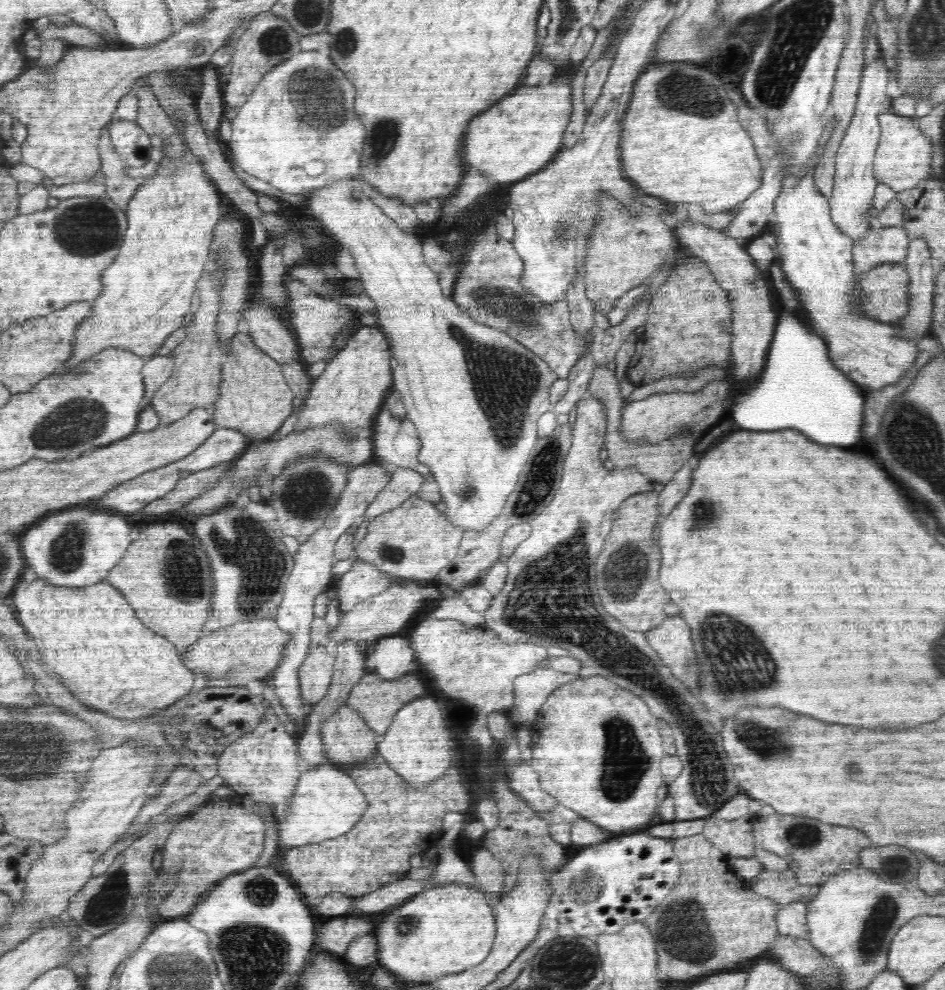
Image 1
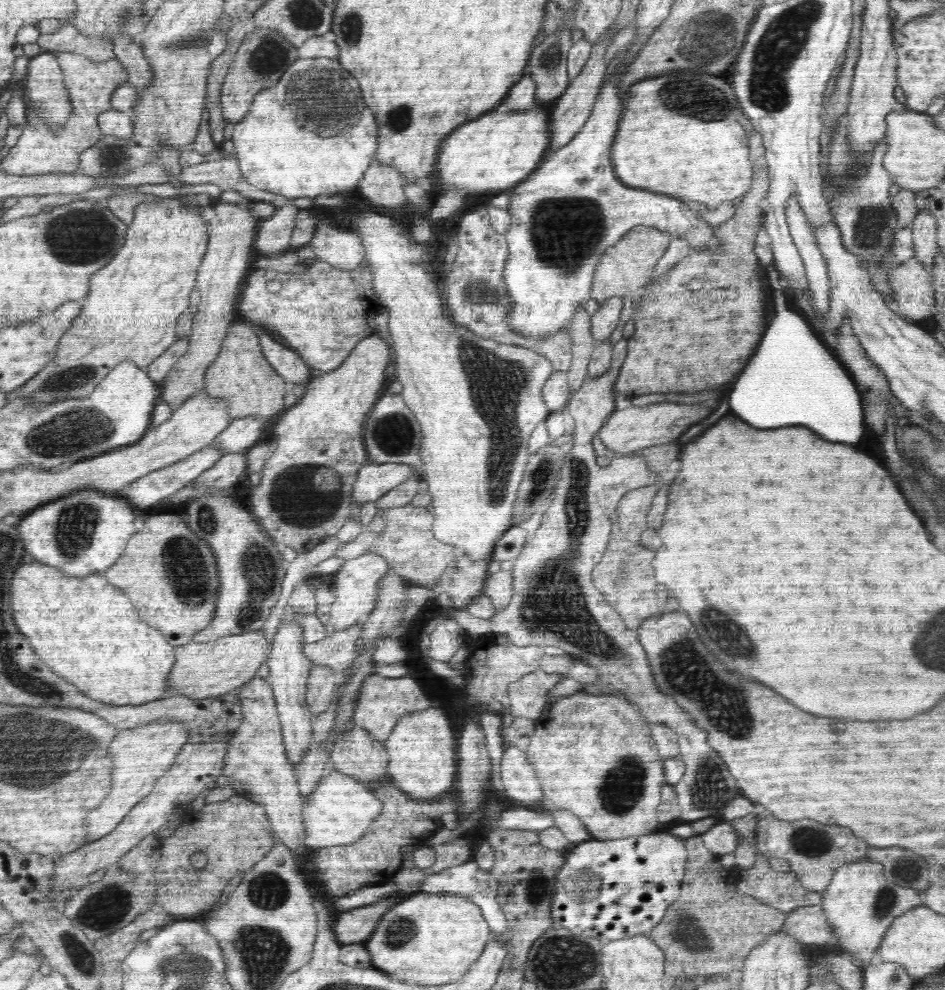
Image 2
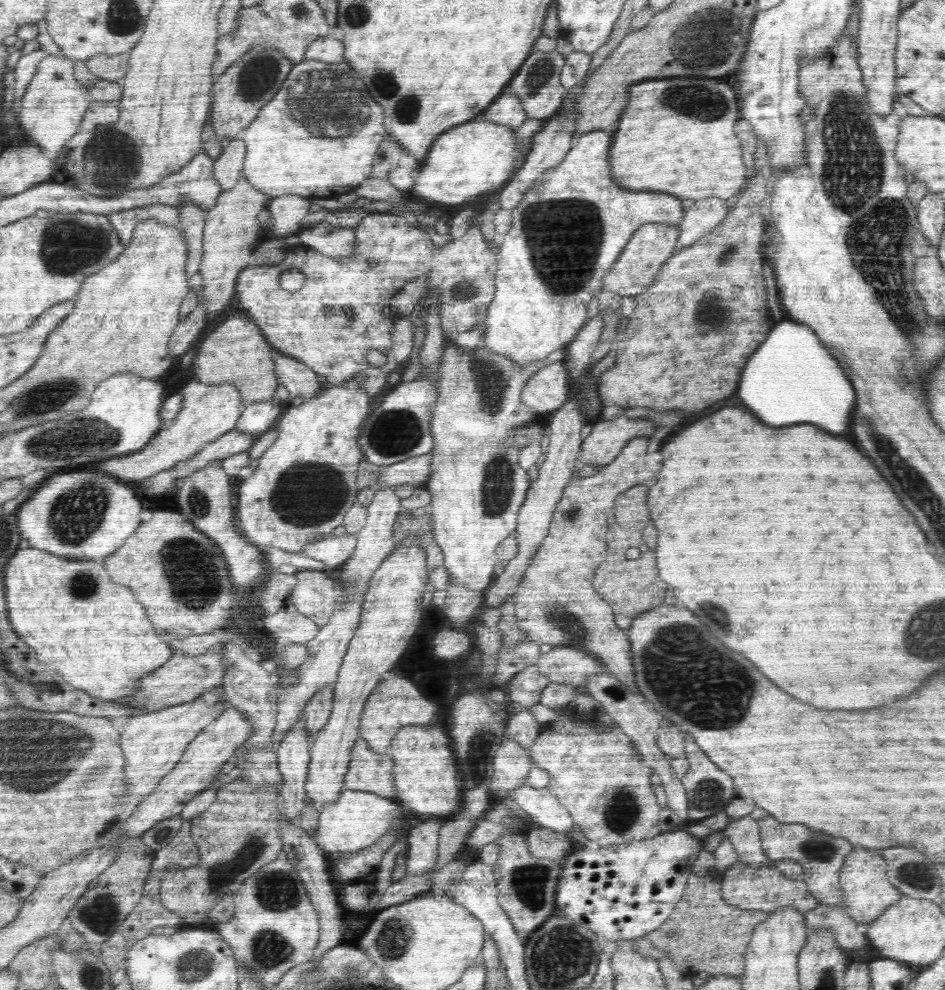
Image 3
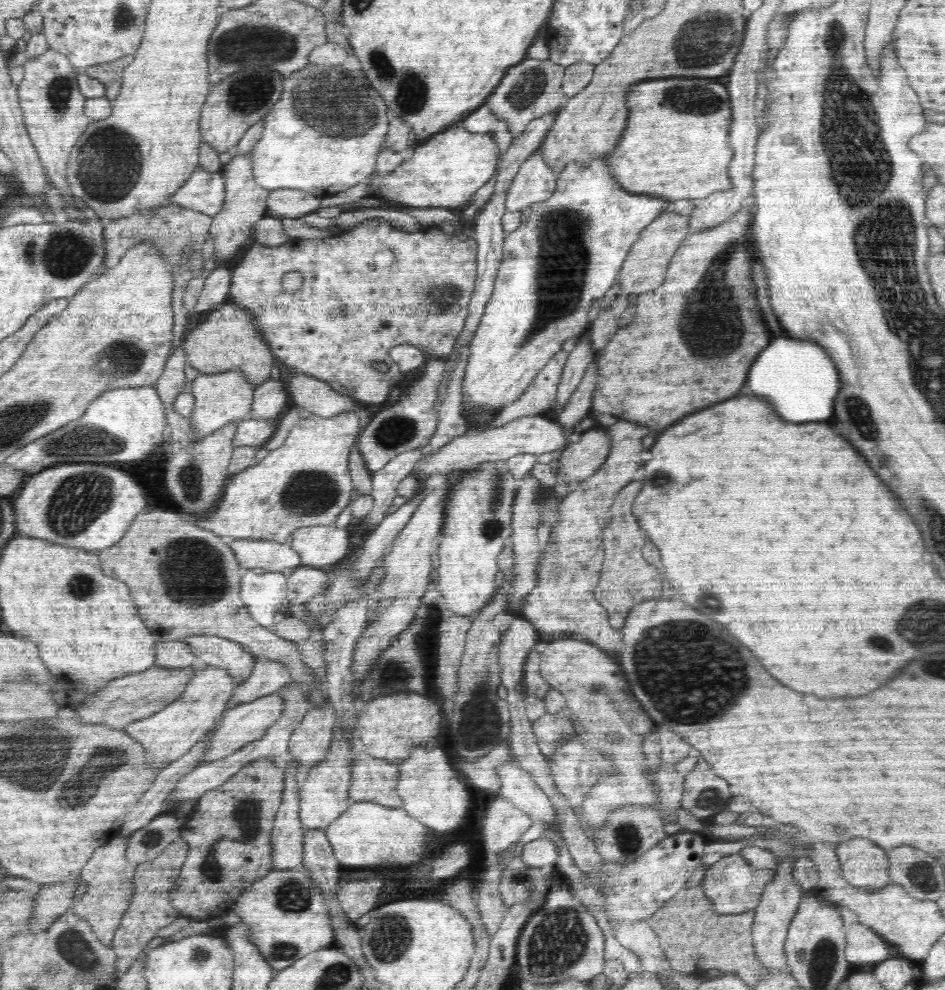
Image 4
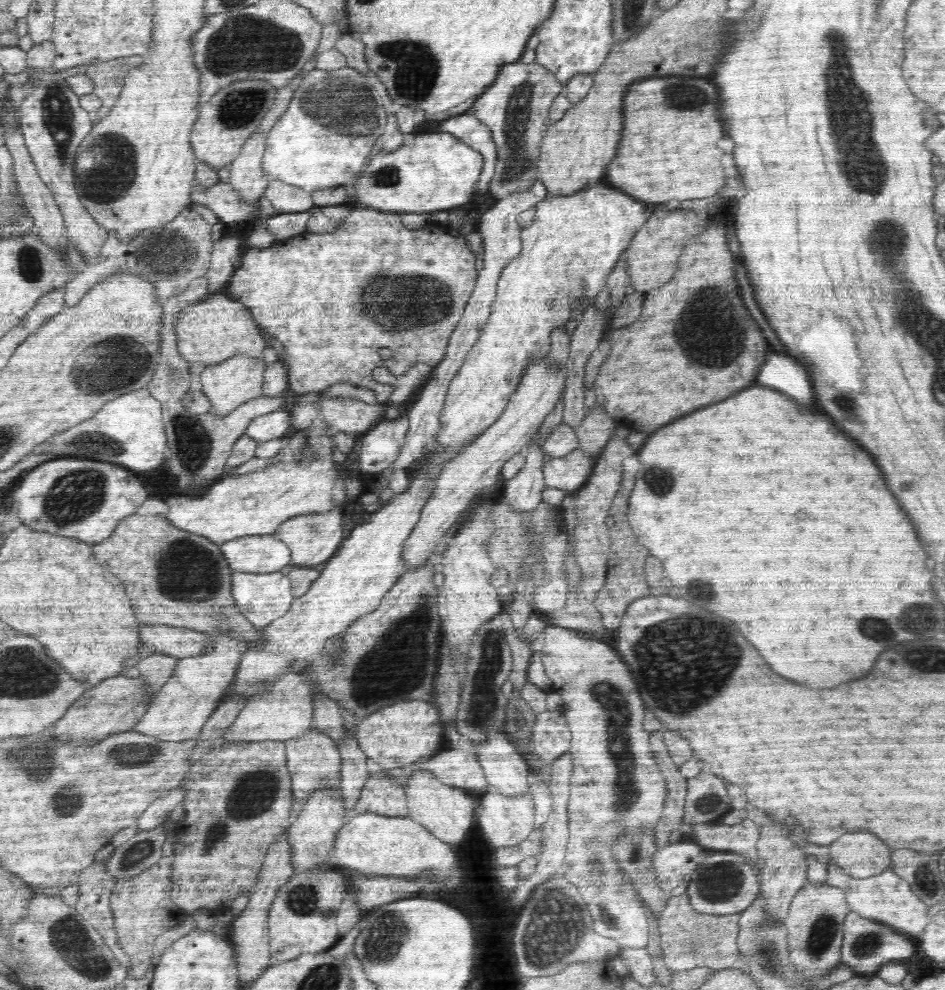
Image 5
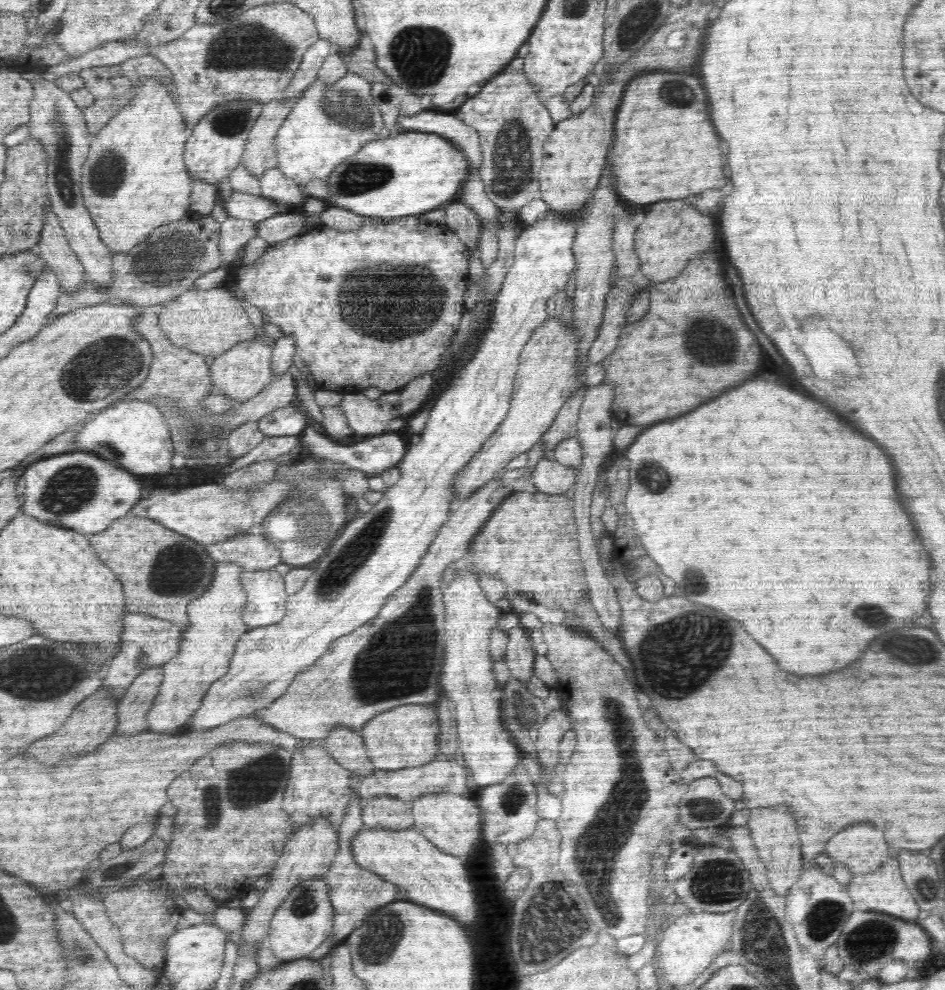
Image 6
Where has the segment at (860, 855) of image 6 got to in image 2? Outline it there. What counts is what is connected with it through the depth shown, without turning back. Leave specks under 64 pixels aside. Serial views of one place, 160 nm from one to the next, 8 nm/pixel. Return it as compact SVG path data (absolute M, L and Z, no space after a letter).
M867 858L838 867L827 890L822 893L821 901L826 922L835 931L835 938L829 946L838 946L843 954L852 957L852 962L865 968L872 963L892 921L906 911L921 906L920 895L921 892L902 889L902 886L889 882L883 867L878 862L869 862Z

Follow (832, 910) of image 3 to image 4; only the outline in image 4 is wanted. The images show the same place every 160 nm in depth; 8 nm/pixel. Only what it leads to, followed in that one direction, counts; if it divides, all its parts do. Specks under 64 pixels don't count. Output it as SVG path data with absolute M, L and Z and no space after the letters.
M839 907L844 922L847 961L851 964L882 962L892 956L894 950L870 928L860 924L858 915L849 909Z

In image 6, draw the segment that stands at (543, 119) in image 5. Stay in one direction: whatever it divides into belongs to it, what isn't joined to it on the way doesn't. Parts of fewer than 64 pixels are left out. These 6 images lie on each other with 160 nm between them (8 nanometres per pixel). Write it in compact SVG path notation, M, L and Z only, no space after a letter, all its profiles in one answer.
M500 70L494 78L481 85L479 93L462 103L458 110L459 117L479 134L482 160L476 174L483 181L488 198L501 212L513 212L517 219L517 213L522 206L540 196L538 182L543 164L542 148L555 127L549 110L537 99L533 84L529 83L521 70Z

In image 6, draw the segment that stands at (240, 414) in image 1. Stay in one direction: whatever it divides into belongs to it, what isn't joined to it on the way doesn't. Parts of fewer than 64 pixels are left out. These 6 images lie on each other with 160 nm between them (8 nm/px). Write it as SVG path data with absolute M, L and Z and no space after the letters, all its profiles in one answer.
M224 287L190 289L157 309L159 327L174 345L192 353L217 357L239 342L256 337L256 327L248 317L244 302Z

